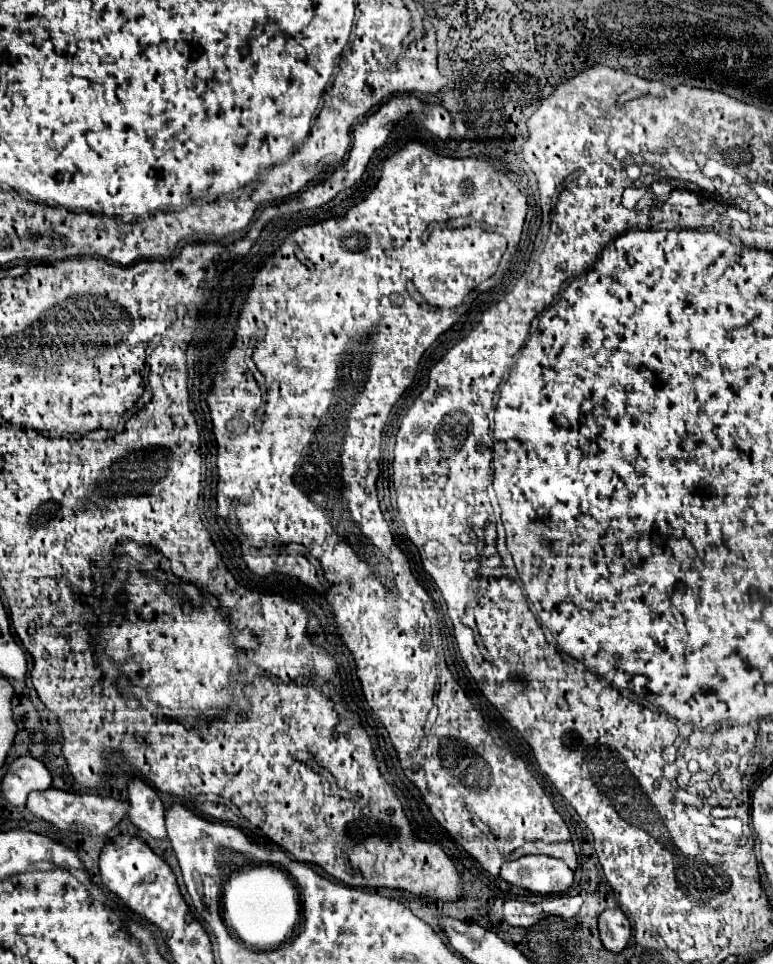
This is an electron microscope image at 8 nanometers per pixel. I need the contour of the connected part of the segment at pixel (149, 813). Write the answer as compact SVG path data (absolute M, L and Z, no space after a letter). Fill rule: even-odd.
M134 780L128 786L128 800L130 800L130 820L138 830L148 832L152 838L166 838L164 828L164 804L158 794L144 784L142 780Z

